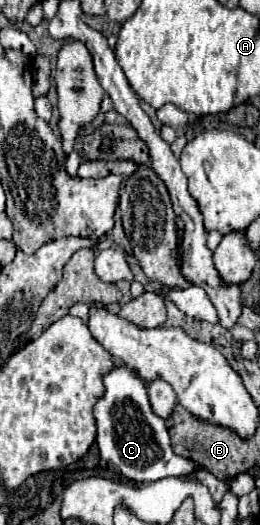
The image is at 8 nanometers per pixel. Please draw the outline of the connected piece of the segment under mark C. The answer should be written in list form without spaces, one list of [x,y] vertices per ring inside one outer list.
[[[117,366],[105,376],[107,392],[95,404],[97,420],[97,446],[101,458],[115,464],[119,472],[133,482],[151,482],[169,476],[187,476],[195,470],[195,464],[187,458],[177,456],[171,450],[165,420],[155,416],[147,398],[145,382],[129,368]]]

